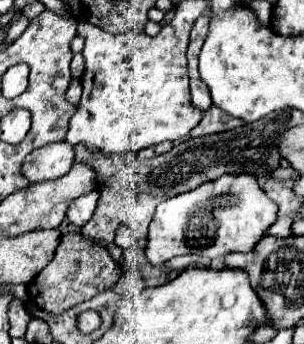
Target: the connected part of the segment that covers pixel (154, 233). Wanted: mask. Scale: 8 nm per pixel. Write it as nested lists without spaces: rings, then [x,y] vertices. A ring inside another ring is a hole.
[[[223,174],[157,206],[145,254],[151,264],[163,264],[183,254],[223,258],[229,252],[247,252],[277,222],[277,214],[277,204],[263,192],[257,178],[251,174]]]

